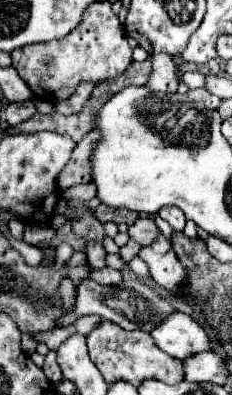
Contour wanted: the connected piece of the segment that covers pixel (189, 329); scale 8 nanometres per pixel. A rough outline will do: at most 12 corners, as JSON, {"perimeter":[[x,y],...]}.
{"perimeter":[[167,314],[151,330],[163,352],[179,360],[211,350],[191,316]]}

